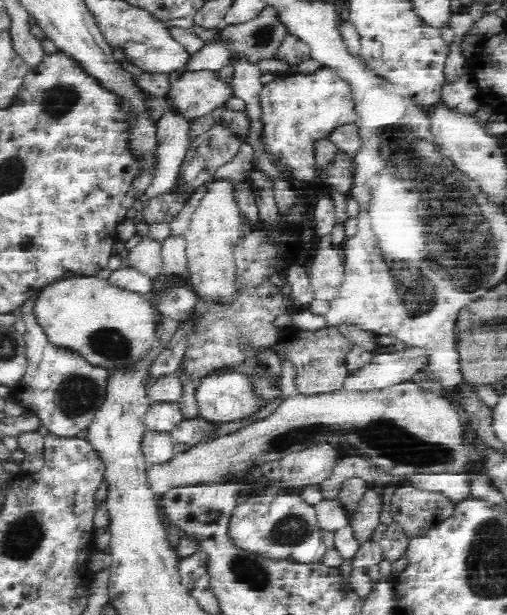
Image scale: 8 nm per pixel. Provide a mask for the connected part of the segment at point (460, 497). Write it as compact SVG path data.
M464 473L412 474L406 476L406 481L418 490L442 493L455 504L466 500L470 494L469 479Z

